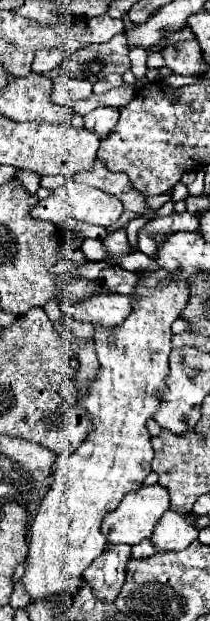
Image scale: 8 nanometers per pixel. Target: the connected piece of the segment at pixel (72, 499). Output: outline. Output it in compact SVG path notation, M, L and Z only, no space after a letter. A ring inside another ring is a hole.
M157 269L157 271L139 271L137 275L139 275L139 279L137 279L137 285L135 285L135 291L133 291L133 297L135 297L135 299L131 301L133 311L129 313L129 317L127 317L123 323L115 325L115 327L95 325L95 329L93 329L95 351L97 351L97 357L99 357L99 369L97 369L97 373L95 373L95 379L87 385L87 393L79 399L79 401L81 401L81 407L85 409L85 413L89 415L89 419L91 419L91 423L93 423L93 431L85 437L85 441L83 441L75 451L63 453L63 455L57 457L57 469L55 469L55 475L53 475L53 485L51 485L49 493L45 495L45 499L43 499L43 503L41 503L41 507L39 507L37 517L35 517L33 523L31 523L29 551L27 551L27 557L25 557L27 567L25 567L25 575L23 575L23 585L25 585L25 589L27 589L29 597L31 597L31 601L39 601L39 599L51 597L51 595L55 595L55 593L75 593L75 591L79 589L79 585L81 585L81 573L89 567L89 563L91 563L97 555L103 553L103 547L107 545L107 537L101 533L101 521L103 521L103 517L105 517L107 513L115 511L127 493L137 491L139 487L143 487L145 477L151 473L153 451L151 451L151 435L149 435L145 423L147 423L149 417L153 417L153 413L155 413L157 407L159 407L159 399L155 397L155 393L163 391L163 387L165 387L163 379L167 377L167 367L169 367L167 361L169 361L169 353L171 353L171 337L173 337L173 333L171 333L171 323L179 317L179 311L185 307L185 303L187 303L187 299L189 299L189 289L187 289L187 283L183 281L183 277L181 277L179 273L173 273L173 271L165 271L165 269ZM163 281L167 281L165 287L161 285Z

